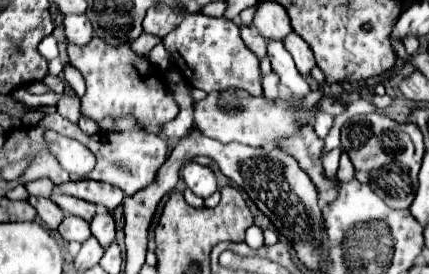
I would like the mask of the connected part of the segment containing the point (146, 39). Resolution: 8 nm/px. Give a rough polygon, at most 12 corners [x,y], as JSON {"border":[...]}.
{"border":[[143,32],[131,48],[139,56],[149,52],[162,39]]}

